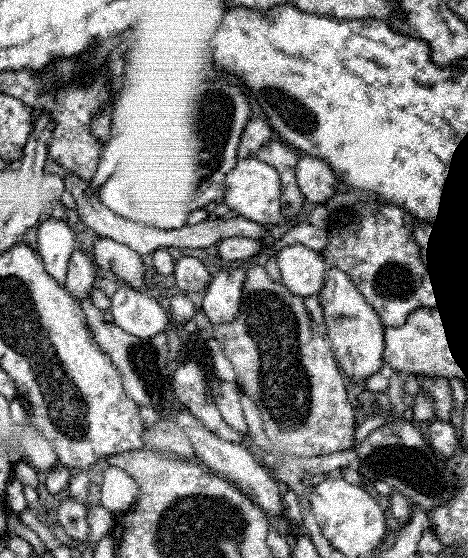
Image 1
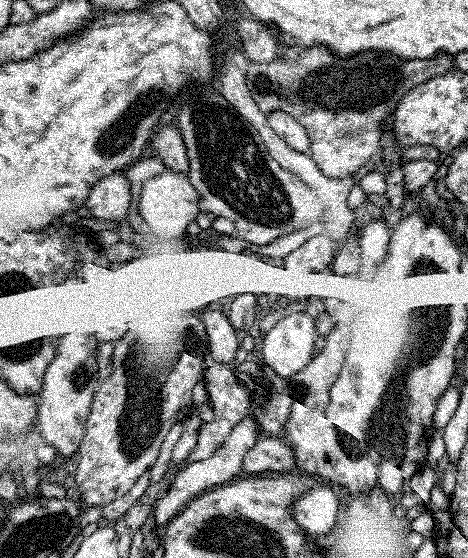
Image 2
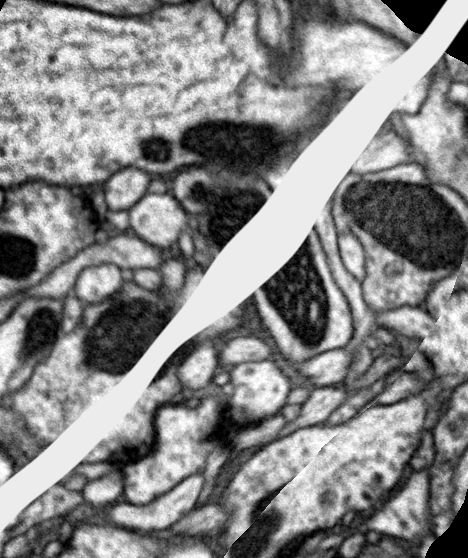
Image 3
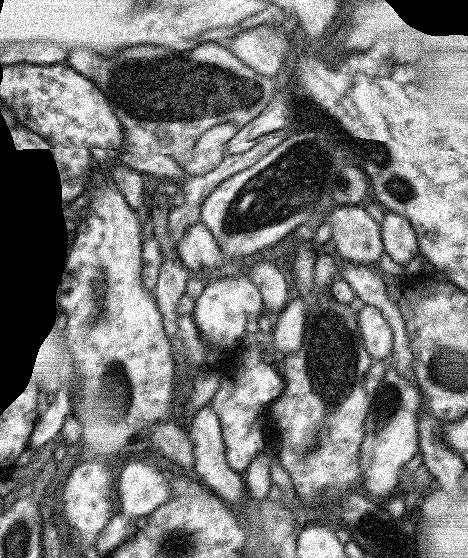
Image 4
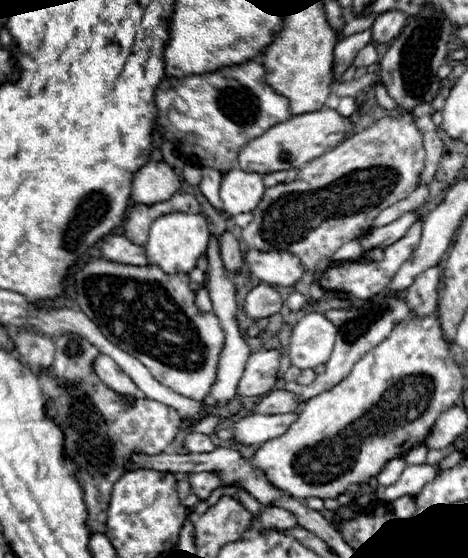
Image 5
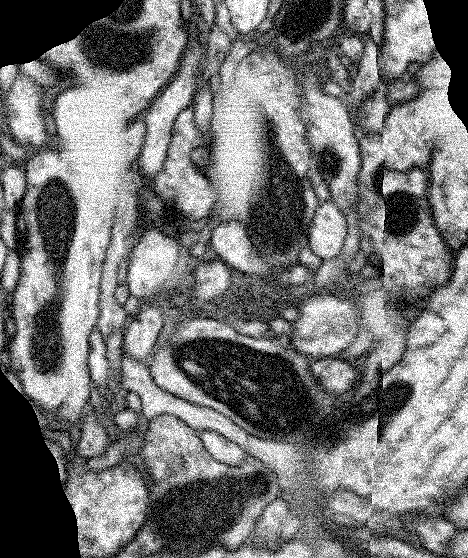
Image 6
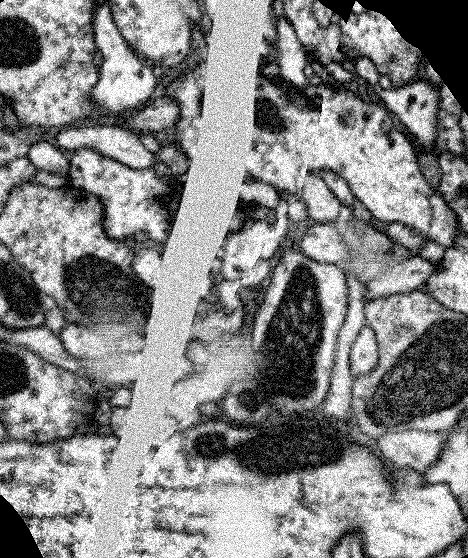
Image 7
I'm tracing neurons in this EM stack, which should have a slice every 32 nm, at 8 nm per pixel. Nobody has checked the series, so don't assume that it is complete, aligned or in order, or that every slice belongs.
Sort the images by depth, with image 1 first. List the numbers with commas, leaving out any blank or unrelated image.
1, 5, 2, 6, 4, 3, 7

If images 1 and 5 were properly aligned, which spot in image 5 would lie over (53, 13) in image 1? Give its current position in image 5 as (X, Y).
(24, 456)

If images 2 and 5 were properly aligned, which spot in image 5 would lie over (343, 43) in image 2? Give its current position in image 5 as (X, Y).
(44, 437)

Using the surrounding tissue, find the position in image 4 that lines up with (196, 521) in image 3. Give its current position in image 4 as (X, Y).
(173, 443)

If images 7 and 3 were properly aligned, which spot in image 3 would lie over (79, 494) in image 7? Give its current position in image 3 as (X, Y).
(65, 123)

